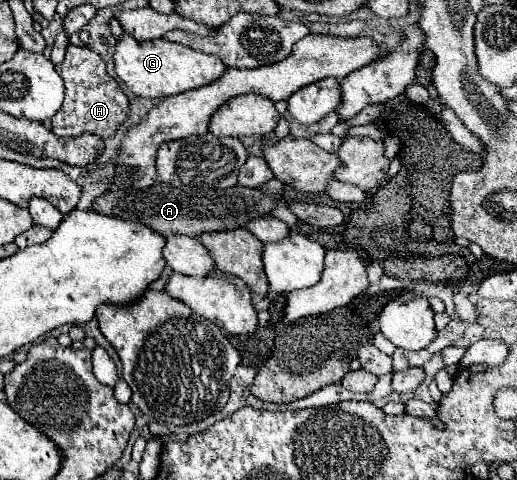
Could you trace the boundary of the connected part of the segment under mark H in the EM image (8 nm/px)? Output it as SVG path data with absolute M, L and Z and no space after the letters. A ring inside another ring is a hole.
M69 45L65 59L55 67L65 83L65 99L61 109L55 113L53 133L57 137L77 137L83 133L93 133L101 139L107 139L115 133L117 125L125 121L129 103L125 93L119 89L117 81L111 79L105 71L105 63L91 47Z

